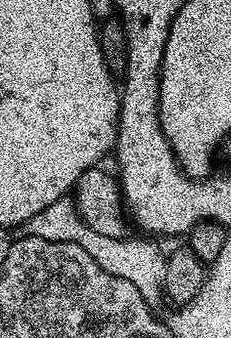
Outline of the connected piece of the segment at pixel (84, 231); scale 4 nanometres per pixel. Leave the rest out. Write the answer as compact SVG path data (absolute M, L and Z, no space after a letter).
M62 197L59 201L55 201L55 205L47 205L43 213L35 213L35 217L31 217L24 223L23 231L25 235L43 237L47 241L79 245L87 249L87 253L91 253L91 257L95 257L95 261L103 269L107 269L107 273L131 281L131 285L139 289L146 303L153 305L156 304L157 298L159 300L162 298L165 290L166 252L164 250L161 252L153 244L156 242L149 237L116 239L115 237L103 237L103 233L95 233L95 229L91 229L81 219L81 215L77 212L77 205L72 198Z

